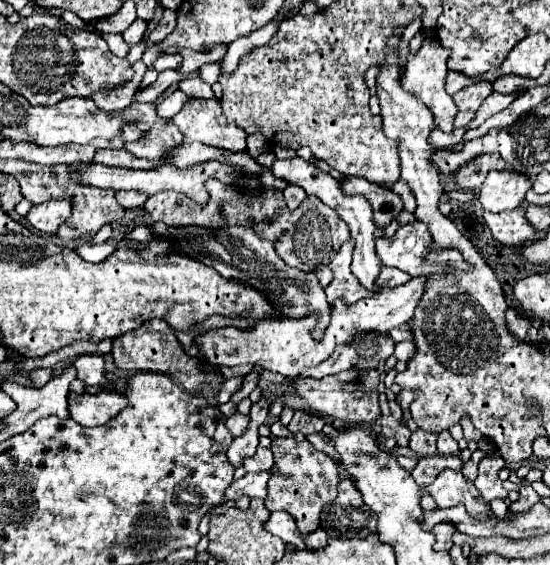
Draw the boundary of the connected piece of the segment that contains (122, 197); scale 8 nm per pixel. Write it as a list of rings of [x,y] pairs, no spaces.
[[[116,191],[116,199],[124,209],[134,209],[146,203],[146,195],[140,191]]]

